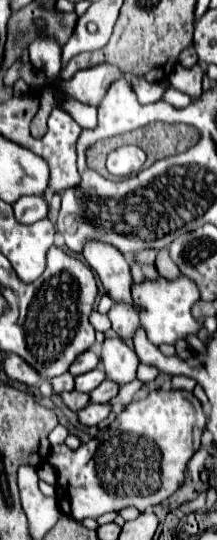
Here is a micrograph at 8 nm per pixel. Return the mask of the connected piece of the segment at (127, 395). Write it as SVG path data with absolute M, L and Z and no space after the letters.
M131 381L131 383L127 383L127 385L123 385L121 389L119 389L119 393L117 393L117 397L113 397L111 401L109 401L109 405L127 405L127 403L131 403L133 401L133 395L139 391L143 387L143 383L141 381Z

